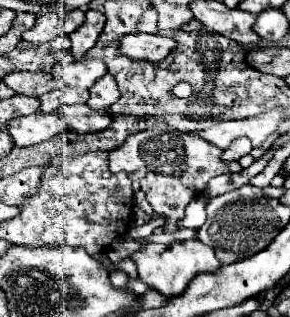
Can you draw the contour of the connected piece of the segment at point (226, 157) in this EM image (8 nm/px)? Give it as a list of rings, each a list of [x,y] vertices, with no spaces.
[[[241,137],[241,139],[235,139],[229,149],[223,151],[223,161],[239,161],[243,155],[251,153],[251,141],[247,141],[247,137]]]

